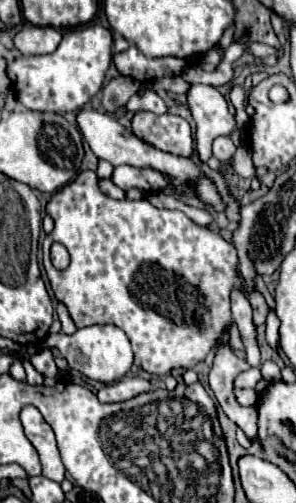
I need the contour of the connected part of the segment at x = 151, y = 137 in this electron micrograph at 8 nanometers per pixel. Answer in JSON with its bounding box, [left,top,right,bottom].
[131,112,193,158]

